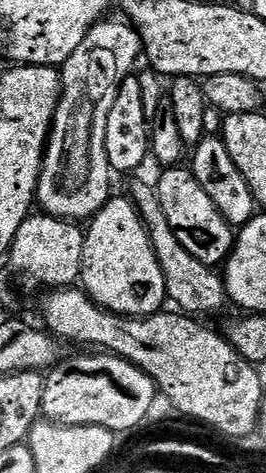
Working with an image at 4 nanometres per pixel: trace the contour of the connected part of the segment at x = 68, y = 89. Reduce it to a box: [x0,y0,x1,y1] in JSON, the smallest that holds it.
[37,18,143,220]

